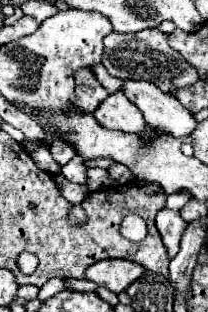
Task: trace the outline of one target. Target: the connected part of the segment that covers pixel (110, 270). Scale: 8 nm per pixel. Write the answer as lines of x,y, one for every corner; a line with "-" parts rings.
105,259
105,261
93,263
85,271
85,279
93,281
113,293
121,293
143,273
145,273
145,269
139,267
137,263
123,261
123,259

